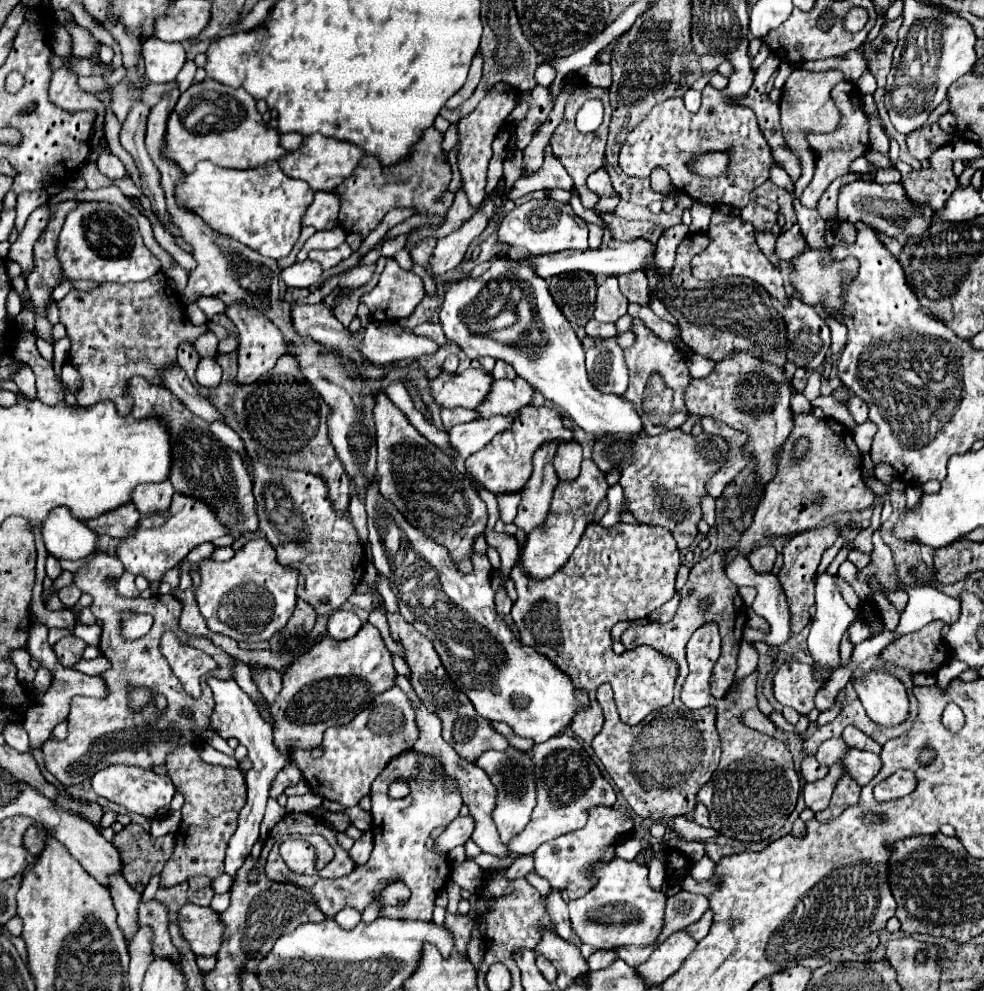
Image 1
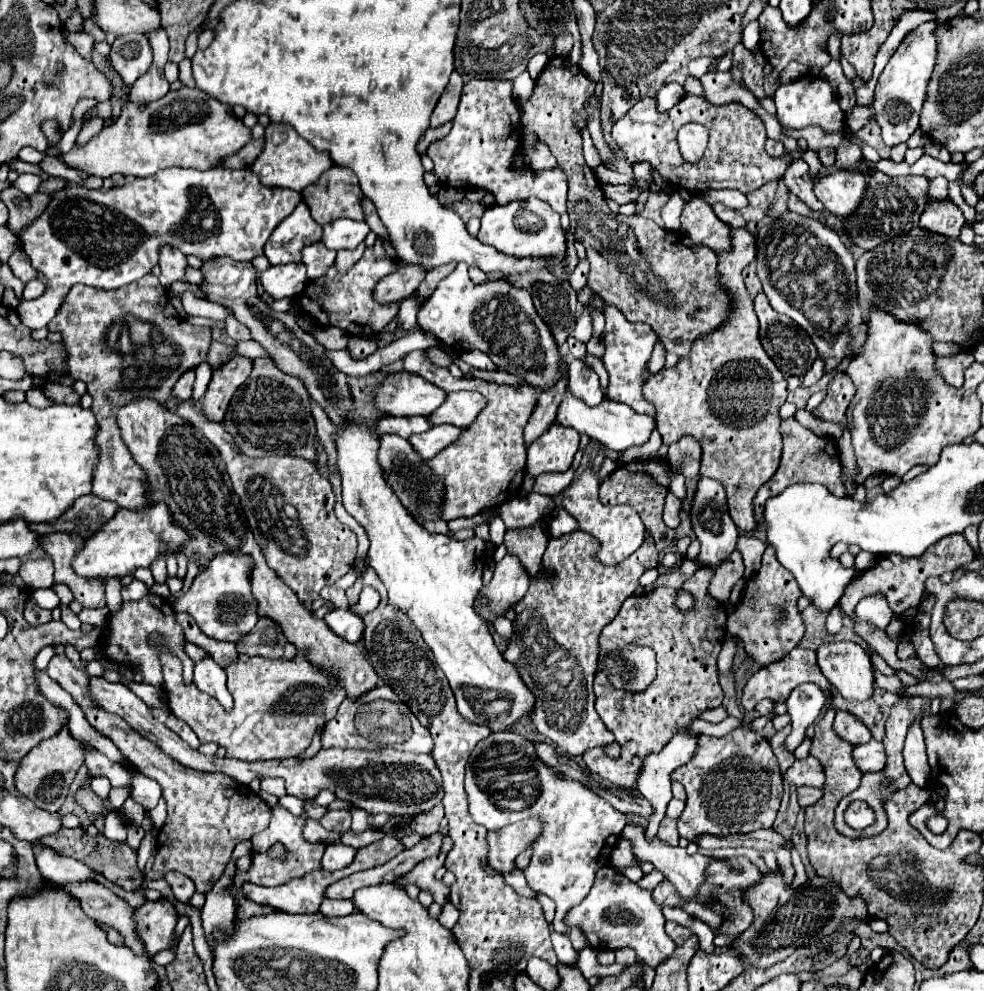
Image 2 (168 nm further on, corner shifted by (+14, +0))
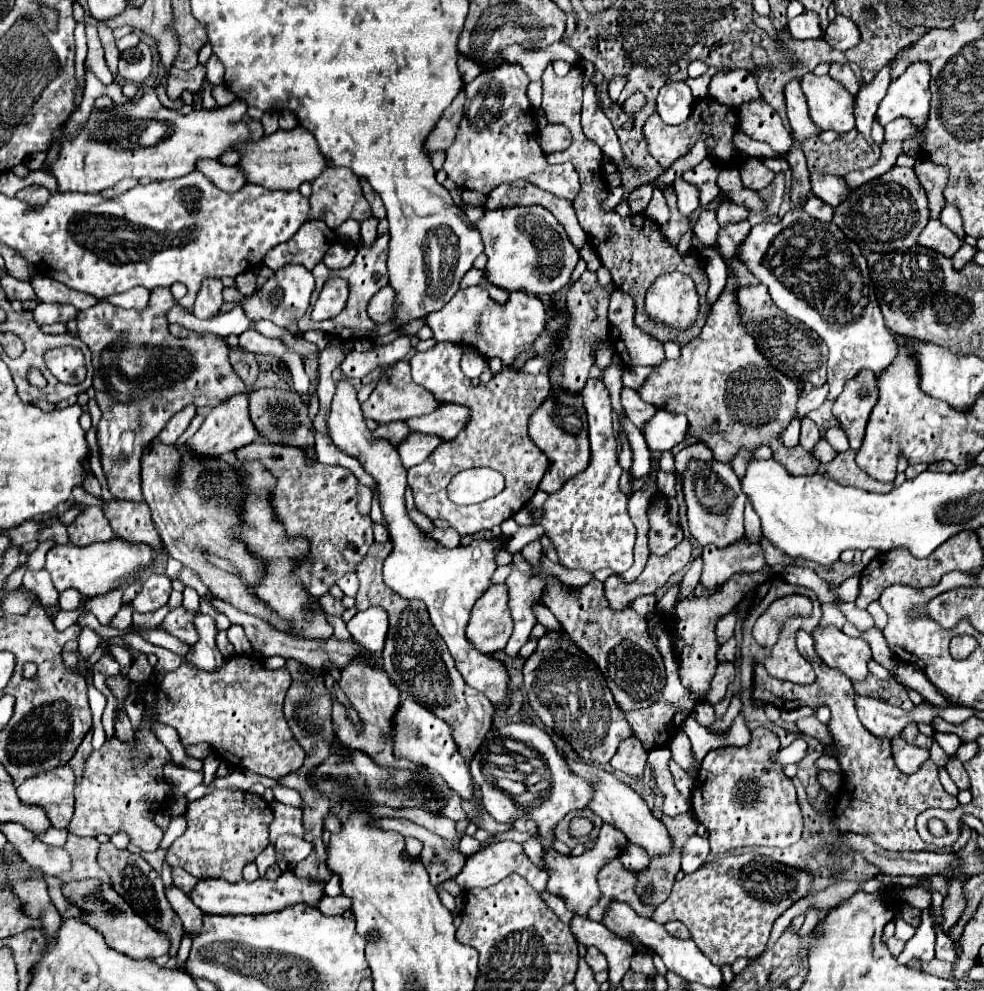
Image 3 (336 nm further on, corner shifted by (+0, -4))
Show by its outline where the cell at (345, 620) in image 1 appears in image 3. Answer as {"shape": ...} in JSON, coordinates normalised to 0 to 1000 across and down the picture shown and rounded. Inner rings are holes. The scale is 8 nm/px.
{"shape":[[[374,614],[370,618],[364,618],[356,628],[354,636],[358,644],[368,650],[376,658],[388,658],[392,640],[394,640],[394,620],[390,614]]]}

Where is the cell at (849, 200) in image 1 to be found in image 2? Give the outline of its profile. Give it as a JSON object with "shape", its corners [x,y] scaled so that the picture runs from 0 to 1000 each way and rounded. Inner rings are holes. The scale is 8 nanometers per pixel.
{"shape":[[[848,174],[829,186],[827,196],[841,214],[860,220],[872,212],[880,190],[882,182],[874,174]]]}

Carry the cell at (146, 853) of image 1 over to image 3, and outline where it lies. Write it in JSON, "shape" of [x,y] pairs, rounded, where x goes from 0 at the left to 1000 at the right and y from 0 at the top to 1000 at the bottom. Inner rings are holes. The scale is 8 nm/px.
{"shape":[[[108,850],[102,854],[102,862],[100,862],[100,872],[102,876],[106,876],[114,888],[114,894],[118,896],[118,900],[161,940],[167,940],[173,949],[173,967],[179,965],[183,949],[187,945],[187,934],[183,930],[183,926],[179,924],[179,920],[175,918],[175,914],[171,912],[169,904],[167,904],[167,892],[163,882],[142,864],[142,862],[132,862],[130,858],[120,858],[114,850]]]}

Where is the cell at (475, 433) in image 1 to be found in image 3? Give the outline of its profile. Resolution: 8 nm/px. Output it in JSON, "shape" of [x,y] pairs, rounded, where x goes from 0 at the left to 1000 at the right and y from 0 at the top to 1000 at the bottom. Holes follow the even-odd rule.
{"shape":[[[419,436],[402,450],[402,454],[409,462],[411,472],[419,472],[419,470],[431,466],[437,460],[439,452],[443,452],[443,448],[449,448],[449,444],[443,444],[441,440],[431,440],[431,438]]]}

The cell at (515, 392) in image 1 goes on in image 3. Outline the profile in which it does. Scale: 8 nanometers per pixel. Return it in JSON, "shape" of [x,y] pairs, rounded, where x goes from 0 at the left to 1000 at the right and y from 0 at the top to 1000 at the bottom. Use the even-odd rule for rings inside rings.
{"shape":[[[447,408],[437,418],[431,418],[427,422],[415,422],[413,428],[417,436],[437,438],[445,440],[449,444],[459,444],[467,432],[472,432],[472,424],[476,424],[476,414],[465,408]]]}

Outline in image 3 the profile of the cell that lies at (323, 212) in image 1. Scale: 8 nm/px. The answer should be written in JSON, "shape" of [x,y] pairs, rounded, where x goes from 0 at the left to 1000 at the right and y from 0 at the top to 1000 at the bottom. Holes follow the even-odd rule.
{"shape":[[[311,224],[309,230],[305,230],[297,242],[293,242],[293,246],[276,250],[276,254],[268,258],[268,266],[274,272],[283,272],[289,266],[307,266],[317,272],[329,260],[339,242],[341,236],[329,224]]]}

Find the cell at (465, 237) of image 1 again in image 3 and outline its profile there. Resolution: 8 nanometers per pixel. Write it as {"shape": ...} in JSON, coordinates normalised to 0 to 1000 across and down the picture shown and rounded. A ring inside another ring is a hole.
{"shape":[[[392,289],[382,299],[378,299],[374,307],[374,321],[382,327],[394,325],[394,319],[398,319],[398,291]]]}

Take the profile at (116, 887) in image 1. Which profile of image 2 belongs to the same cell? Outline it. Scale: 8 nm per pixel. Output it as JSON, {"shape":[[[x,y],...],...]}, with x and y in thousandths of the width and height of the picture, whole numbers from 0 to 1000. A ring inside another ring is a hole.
{"shape":[[[35,850],[35,862],[37,862],[37,872],[39,872],[39,878],[43,880],[43,884],[55,892],[77,892],[77,890],[91,890],[96,888],[96,880],[93,876],[89,876],[87,872],[75,868],[75,866],[65,866],[65,864],[59,864],[55,858]]]}

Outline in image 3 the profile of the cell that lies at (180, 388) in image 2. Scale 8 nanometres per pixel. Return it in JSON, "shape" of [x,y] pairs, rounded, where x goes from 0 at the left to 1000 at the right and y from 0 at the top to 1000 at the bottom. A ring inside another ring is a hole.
{"shape":[[[197,410],[187,412],[187,414],[181,416],[179,420],[175,420],[175,424],[169,428],[169,432],[167,432],[159,442],[165,444],[167,448],[177,448],[177,446],[183,442],[183,438],[191,432],[191,428],[193,428],[193,424],[197,422],[197,418],[199,418],[199,412],[197,412]]]}

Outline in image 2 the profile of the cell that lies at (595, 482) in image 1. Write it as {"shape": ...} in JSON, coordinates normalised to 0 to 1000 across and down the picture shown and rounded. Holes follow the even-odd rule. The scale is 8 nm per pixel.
{"shape":[[[514,559],[504,569],[502,583],[498,585],[498,589],[492,591],[486,599],[486,603],[494,601],[498,605],[496,614],[486,612],[482,614],[492,626],[500,628],[504,622],[510,622],[512,616],[524,609],[537,597],[537,591],[539,591],[539,579],[535,577],[533,569],[526,565],[526,561]]]}

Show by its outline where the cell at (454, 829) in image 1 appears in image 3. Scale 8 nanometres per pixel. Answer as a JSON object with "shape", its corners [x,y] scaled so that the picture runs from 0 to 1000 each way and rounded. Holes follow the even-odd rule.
{"shape":[[[327,904],[327,908],[323,910],[323,916],[325,916],[325,922],[329,924],[346,924],[350,918],[356,918],[356,912],[352,904],[341,904],[341,906]]]}

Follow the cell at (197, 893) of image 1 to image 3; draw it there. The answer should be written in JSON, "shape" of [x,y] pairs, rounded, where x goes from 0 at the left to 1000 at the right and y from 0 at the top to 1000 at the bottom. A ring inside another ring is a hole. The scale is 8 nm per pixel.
{"shape":[[[177,876],[175,888],[177,888],[177,894],[183,896],[185,900],[195,900],[195,892],[199,892],[199,886],[193,884],[187,876]]]}

